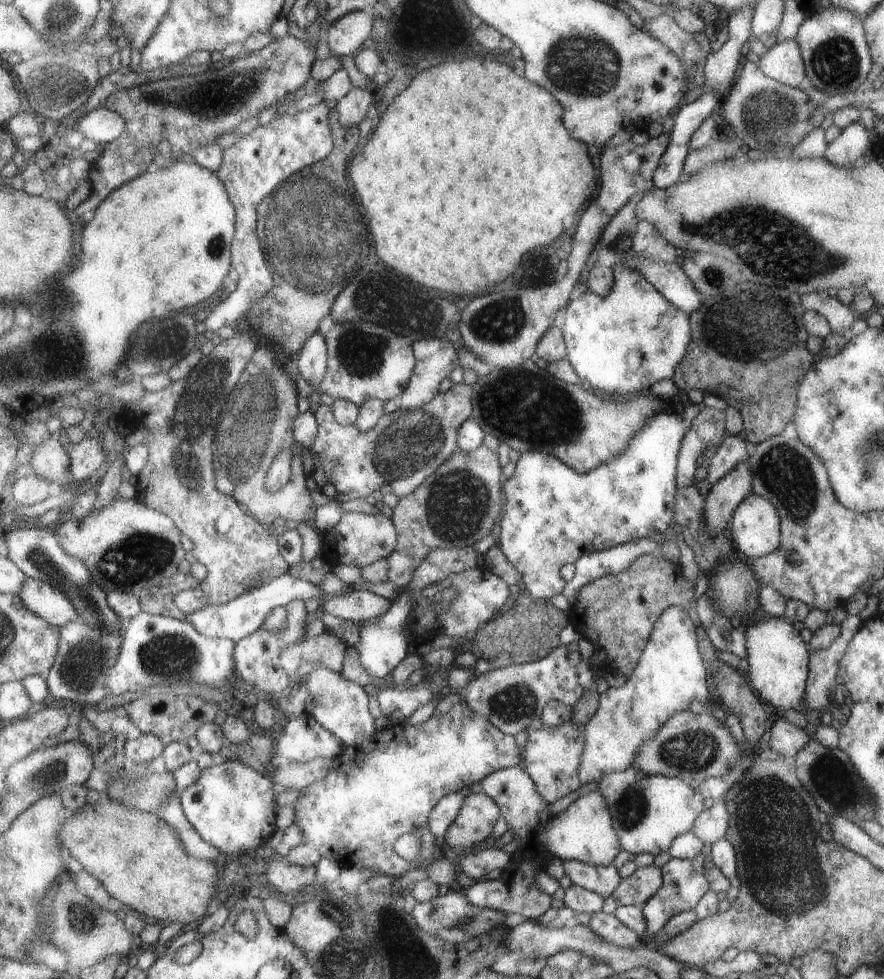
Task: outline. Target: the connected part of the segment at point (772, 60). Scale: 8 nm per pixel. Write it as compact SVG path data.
M794 39L775 44L760 57L757 66L767 78L795 87L805 77L798 48Z

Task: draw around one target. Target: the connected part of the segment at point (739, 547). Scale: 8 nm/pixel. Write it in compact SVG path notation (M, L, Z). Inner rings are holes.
M750 492L731 514L726 526L727 538L731 540L734 552L744 554L748 561L757 556L765 556L775 550L779 544L779 521L780 515L771 506L771 502L763 496Z

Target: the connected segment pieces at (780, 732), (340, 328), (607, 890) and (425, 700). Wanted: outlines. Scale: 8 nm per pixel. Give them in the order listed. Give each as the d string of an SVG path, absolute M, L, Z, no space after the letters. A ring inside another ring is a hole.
M780 717L769 728L770 750L777 754L777 756L786 757L790 760L793 759L795 754L807 744L810 738L799 727L789 724L789 722Z
M360 320L337 322L326 333L326 342L330 354L330 371L327 372L327 380L321 384L309 384L299 374L296 360L289 360L285 364L285 368L295 376L300 397L315 398L317 394L331 394L334 400L351 400L357 406L375 398L395 400L395 396L401 396L406 390L414 374L416 358L412 340L384 326Z
M575 860L561 861L563 870L570 882L585 891L606 899L619 884L618 870L613 865L592 866Z
M389 687L377 694L382 716L389 723L406 722L419 708L432 702L431 690L427 688Z

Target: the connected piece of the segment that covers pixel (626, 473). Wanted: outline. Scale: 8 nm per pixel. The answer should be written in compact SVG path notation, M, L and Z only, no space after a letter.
M691 403L657 412L643 428L639 428L639 432L635 432L635 436L631 436L623 452L603 464L597 464L587 474L575 472L547 453L525 451L519 455L513 474L503 483L506 506L500 521L498 547L507 562L521 575L524 590L531 598L564 587L566 582L559 576L559 569L565 563L574 563L576 557L586 552L607 550L664 532L673 520L676 458L680 442L703 407L703 403Z

